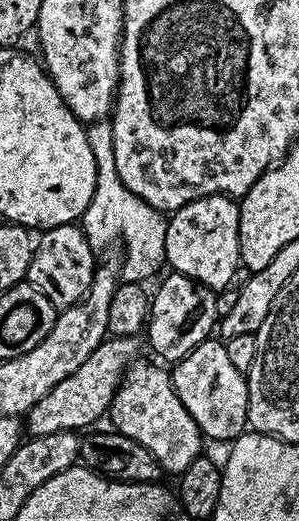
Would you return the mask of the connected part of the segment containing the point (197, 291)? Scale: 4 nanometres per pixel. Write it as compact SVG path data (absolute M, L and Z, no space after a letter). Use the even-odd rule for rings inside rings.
M167 273L162 279L163 284L150 296L151 314L147 317L145 336L151 342L152 349L160 355L160 360L178 361L184 359L194 347L204 343L216 330L215 295L184 275Z

